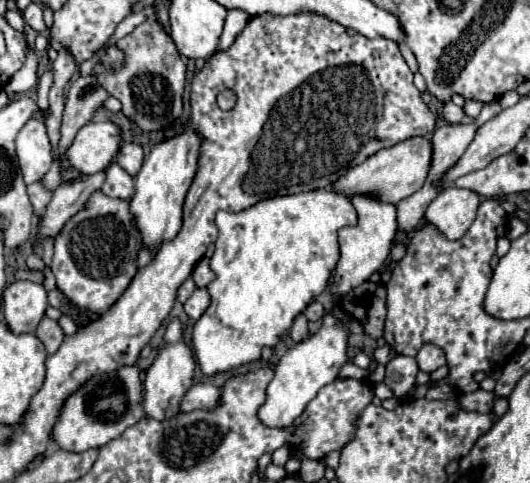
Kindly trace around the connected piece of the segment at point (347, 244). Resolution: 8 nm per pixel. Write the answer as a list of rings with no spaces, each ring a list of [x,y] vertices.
[[[353,196],[351,202],[359,214],[359,222],[357,226],[347,226],[339,230],[341,256],[335,266],[333,284],[331,284],[331,294],[337,298],[343,298],[345,294],[349,294],[349,290],[361,286],[371,278],[373,272],[385,266],[385,260],[393,248],[393,238],[397,234],[397,218],[393,204],[383,204],[367,196]]]

